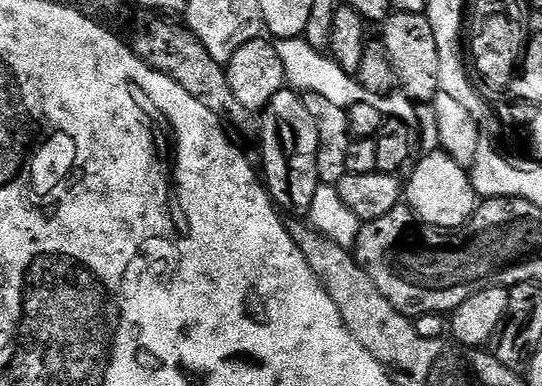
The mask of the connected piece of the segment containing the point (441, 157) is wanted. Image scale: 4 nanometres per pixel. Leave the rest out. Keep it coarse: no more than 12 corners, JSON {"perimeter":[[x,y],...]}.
{"perimeter":[[421,154],[406,203],[422,222],[455,229],[478,206],[466,168]]}

